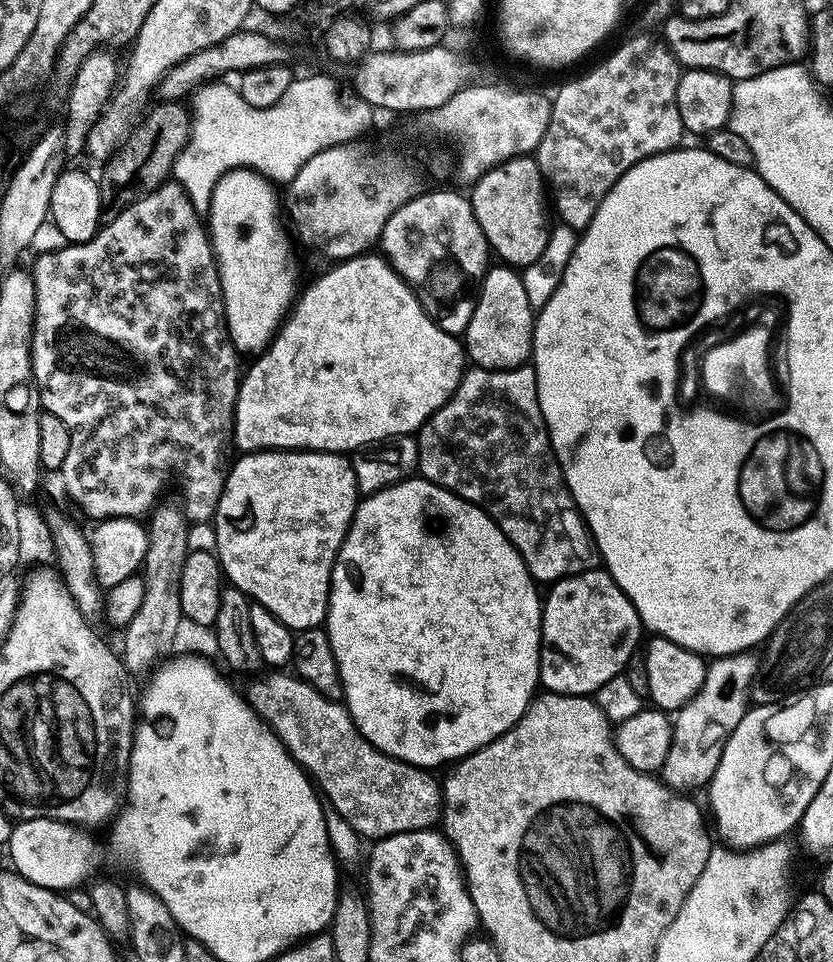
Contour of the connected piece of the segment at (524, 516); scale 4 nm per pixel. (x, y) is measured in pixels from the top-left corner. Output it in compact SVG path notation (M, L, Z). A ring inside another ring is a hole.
M475 366L469 367L460 380L458 390L454 390L451 398L420 427L420 431L415 433L415 438L416 445L418 446L419 475L423 479L434 482L438 486L442 486L446 490L450 490L454 494L466 498L472 504L477 504L483 512L490 514L490 518L494 518L494 522L502 530L502 534L506 534L506 538L510 538L510 542L516 547L518 554L522 554L522 558L526 562L528 572L533 580L537 582L543 582L543 580L555 582L579 572L589 572L591 568L597 567L598 553L596 544L592 540L592 533L589 532L588 526L584 522L584 517L577 510L574 498L566 486L564 475L560 469L560 463L552 449L548 427L542 418L542 406L538 406L536 372L532 367L521 366L518 368L507 368L506 370L490 370L489 368L478 368Z

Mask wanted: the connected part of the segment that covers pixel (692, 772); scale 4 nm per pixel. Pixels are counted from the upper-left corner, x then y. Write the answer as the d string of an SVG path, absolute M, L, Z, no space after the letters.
M749 650L736 652L733 656L715 657L705 667L704 681L698 694L694 694L694 698L690 698L690 702L686 702L675 713L670 754L666 754L662 769L665 784L693 784L694 787L703 789L712 781L730 734L734 734L738 722L742 722L748 713L761 663L761 657Z

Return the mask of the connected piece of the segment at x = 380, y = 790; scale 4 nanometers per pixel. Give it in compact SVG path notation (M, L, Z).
M272 670L267 674L269 676L260 676L249 686L248 692L246 691L248 705L260 715L261 720L272 729L272 733L284 743L286 750L308 773L323 799L332 804L334 810L360 837L375 842L394 834L431 829L435 825L432 823L441 819L442 788L429 769L407 764L378 750L358 730L341 701L318 694L314 686L301 680L299 676L284 670Z

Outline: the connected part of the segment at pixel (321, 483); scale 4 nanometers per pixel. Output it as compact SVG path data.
M273 450L270 452L249 452L239 457L236 465L227 469L224 478L224 489L218 498L214 525L216 524L216 545L214 551L220 562L227 583L233 588L242 590L248 599L261 604L270 614L274 614L288 628L318 628L328 618L328 596L332 592L332 571L340 553L342 542L352 525L358 503L358 489L354 478L354 466L347 455L338 452L309 452L307 450Z

